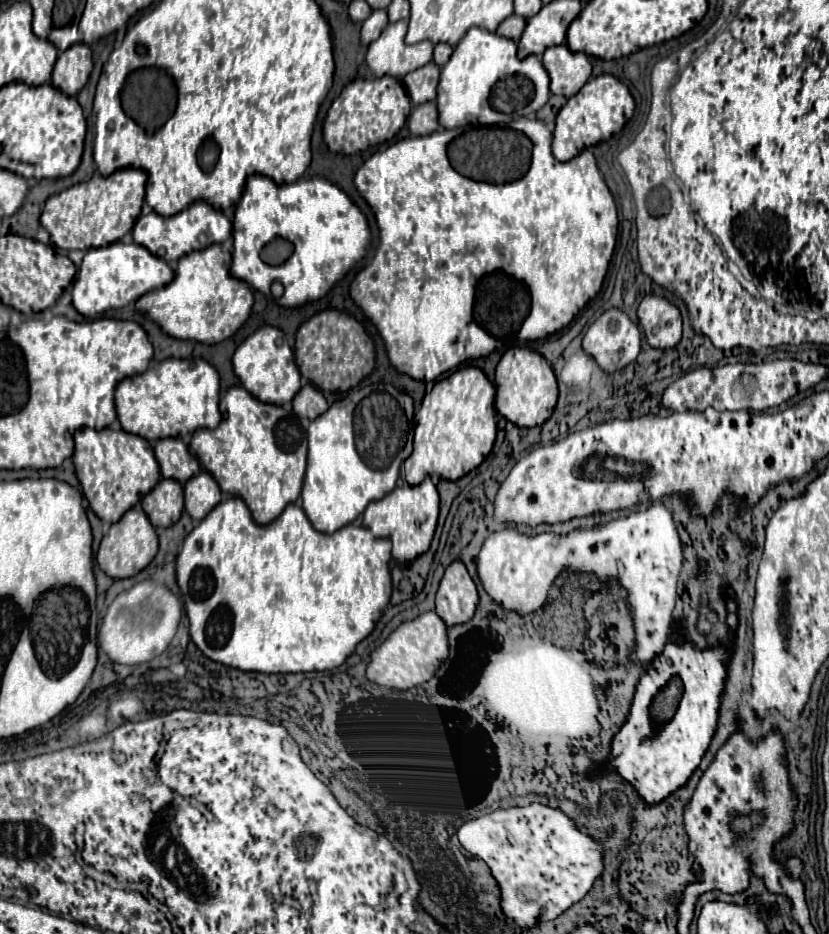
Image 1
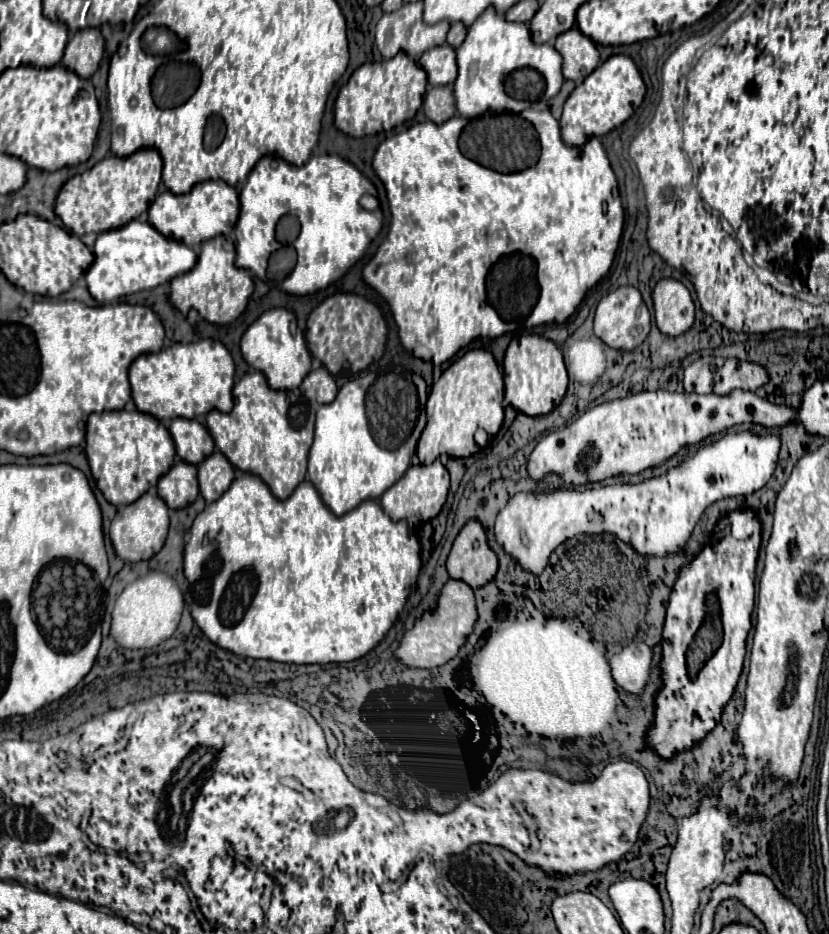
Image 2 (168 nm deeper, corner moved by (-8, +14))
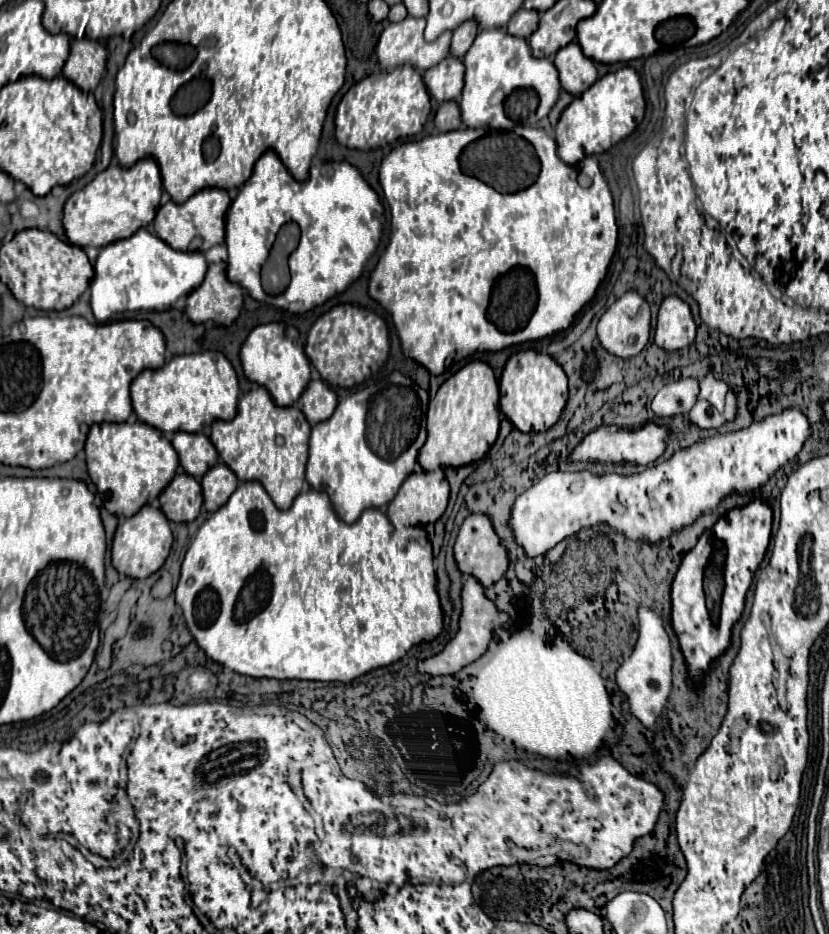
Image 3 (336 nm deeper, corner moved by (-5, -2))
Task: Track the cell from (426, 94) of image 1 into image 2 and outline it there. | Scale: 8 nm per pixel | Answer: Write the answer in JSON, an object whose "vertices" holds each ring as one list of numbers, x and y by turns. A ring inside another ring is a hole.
{"vertices":[[442,44,436,48,430,48,422,54,420,66,428,74,428,82,432,86,444,86,452,84,456,80,458,68,456,68,456,50,450,44]]}

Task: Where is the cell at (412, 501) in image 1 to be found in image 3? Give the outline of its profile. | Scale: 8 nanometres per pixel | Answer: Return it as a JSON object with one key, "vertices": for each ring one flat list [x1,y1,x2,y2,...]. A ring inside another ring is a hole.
{"vertices":[[441,468,433,470,431,474,413,472,405,484,401,484,397,496,387,506,387,518,395,528,407,528,407,526,427,526,441,518,441,514,447,508,447,500,450,496,450,486]]}

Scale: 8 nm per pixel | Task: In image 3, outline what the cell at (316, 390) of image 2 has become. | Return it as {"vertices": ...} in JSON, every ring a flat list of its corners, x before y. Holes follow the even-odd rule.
{"vertices":[[313,380,301,394,299,408,311,424,323,422,333,416,337,408,337,394,323,380]]}

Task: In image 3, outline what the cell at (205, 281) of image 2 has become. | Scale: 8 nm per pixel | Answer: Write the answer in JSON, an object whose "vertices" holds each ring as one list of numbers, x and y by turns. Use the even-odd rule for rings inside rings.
{"vertices":[[209,264,203,284,187,296,185,314,191,322,215,322,217,326,231,326,243,308,243,290,225,276,227,264]]}

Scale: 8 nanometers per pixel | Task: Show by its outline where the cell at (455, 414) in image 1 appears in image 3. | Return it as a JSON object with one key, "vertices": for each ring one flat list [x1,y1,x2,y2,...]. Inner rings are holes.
{"vertices":[[469,362,461,370,457,370,437,392,433,404,427,410,427,442,421,448,421,468,431,472,431,468,439,466,467,466,471,462,481,460,489,448,493,446,499,432,499,386,493,376,493,370,485,362]]}

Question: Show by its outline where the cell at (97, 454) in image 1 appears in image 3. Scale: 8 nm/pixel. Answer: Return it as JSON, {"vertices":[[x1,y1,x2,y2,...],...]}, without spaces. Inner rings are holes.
{"vertices":[[143,422,93,424,87,436,85,454,91,482,97,486,103,506,111,514,125,518,157,500,179,468,179,458,171,442,163,436,163,432]]}

